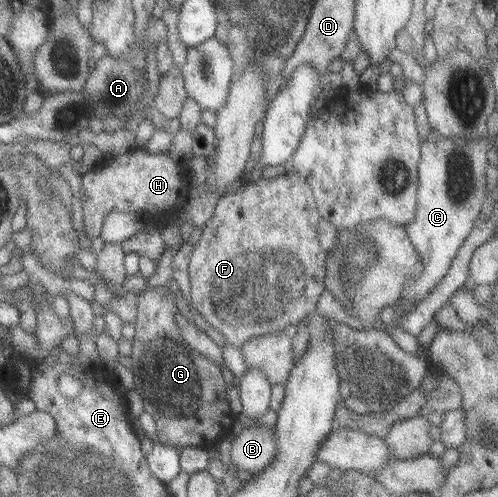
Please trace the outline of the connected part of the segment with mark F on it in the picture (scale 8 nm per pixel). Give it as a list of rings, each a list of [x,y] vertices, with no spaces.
[[[287,170],[285,174],[275,176],[269,180],[258,179],[251,183],[241,184],[233,191],[222,195],[218,199],[217,205],[215,205],[212,216],[204,223],[198,240],[193,242],[186,267],[191,294],[189,301],[191,301],[191,305],[197,311],[198,316],[203,317],[215,331],[221,333],[229,345],[238,348],[244,341],[253,339],[253,336],[269,335],[269,332],[282,331],[282,328],[289,327],[289,324],[301,323],[303,317],[315,311],[317,299],[319,299],[319,295],[323,293],[324,289],[323,277],[325,277],[325,256],[327,252],[321,250],[317,240],[317,225],[320,222],[320,215],[317,213],[310,187],[305,179],[291,170]]]

